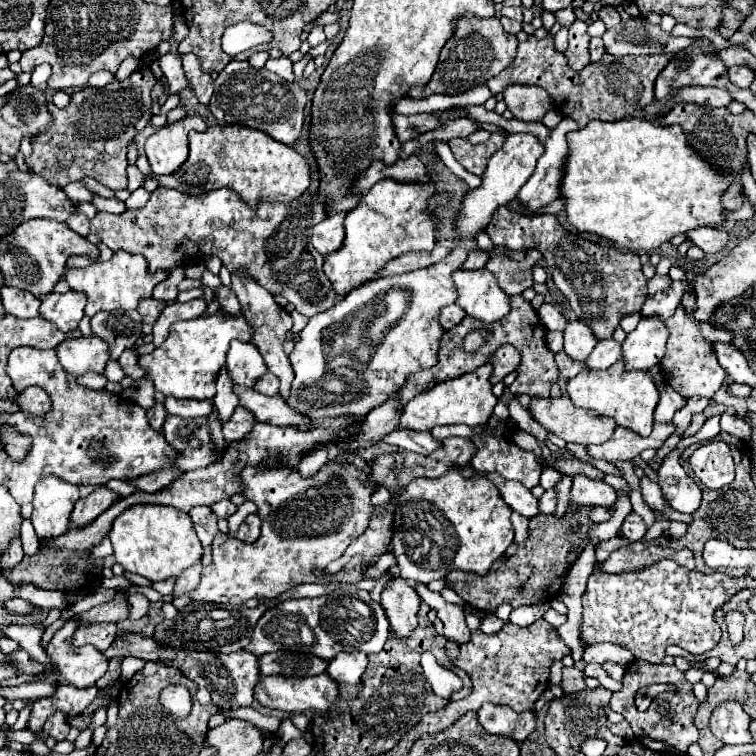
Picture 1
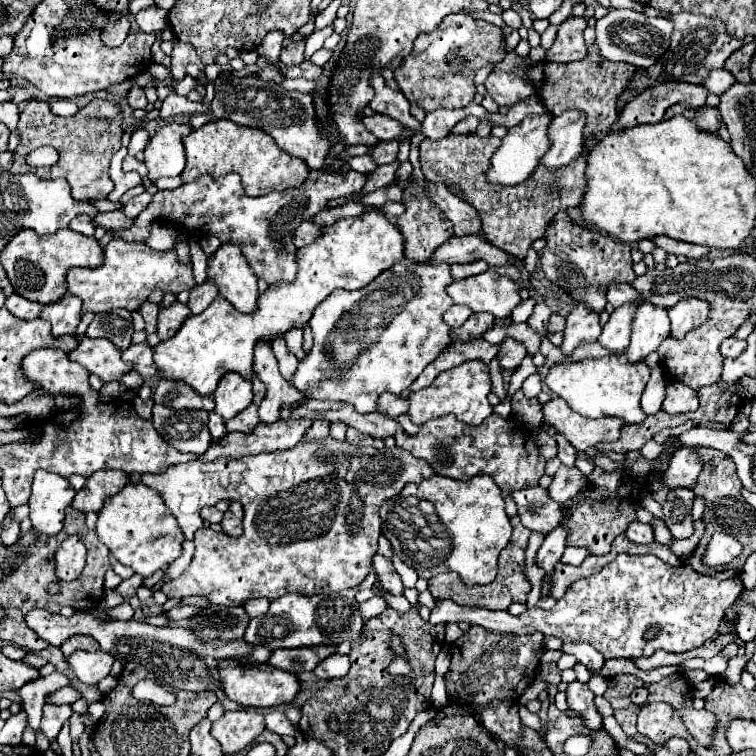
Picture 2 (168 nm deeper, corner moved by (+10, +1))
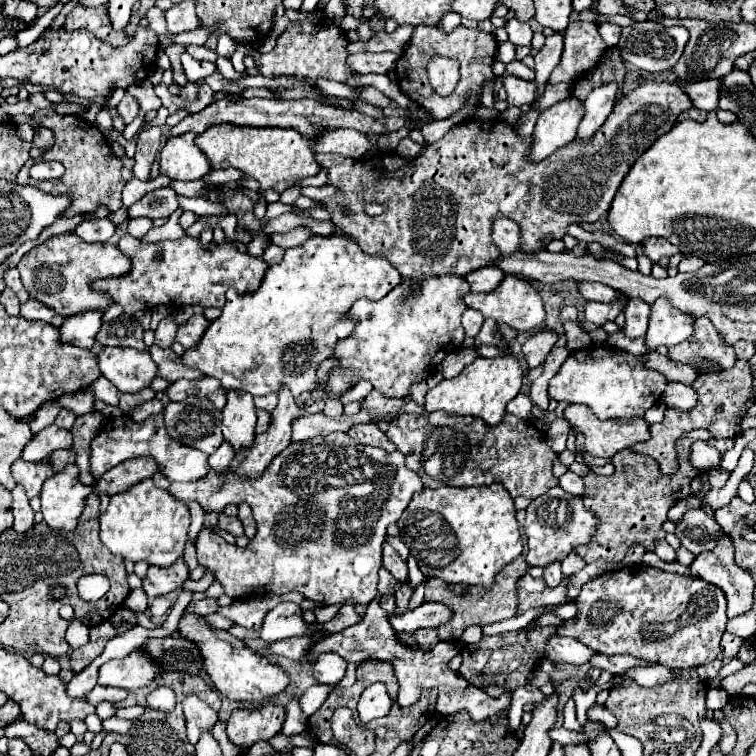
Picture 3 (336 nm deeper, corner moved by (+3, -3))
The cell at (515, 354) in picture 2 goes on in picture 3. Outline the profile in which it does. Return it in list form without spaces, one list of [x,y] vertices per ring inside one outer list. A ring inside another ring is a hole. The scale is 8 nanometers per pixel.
[[[538,331],[522,345],[522,353],[524,353],[524,359],[530,369],[538,367],[546,359],[554,341],[556,341],[556,335],[552,331]]]

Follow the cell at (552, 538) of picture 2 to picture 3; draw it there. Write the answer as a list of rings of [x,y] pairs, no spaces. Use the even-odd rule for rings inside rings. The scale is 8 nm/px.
[[[552,561],[544,567],[544,581],[548,587],[556,587],[562,581],[562,571],[560,571],[560,561]]]

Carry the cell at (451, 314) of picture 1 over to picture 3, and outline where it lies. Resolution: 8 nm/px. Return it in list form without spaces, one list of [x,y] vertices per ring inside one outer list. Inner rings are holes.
[[[466,309],[462,313],[462,327],[466,331],[466,337],[476,337],[478,331],[480,331],[480,327],[482,327],[482,321],[484,321],[484,317],[480,315],[480,311]]]

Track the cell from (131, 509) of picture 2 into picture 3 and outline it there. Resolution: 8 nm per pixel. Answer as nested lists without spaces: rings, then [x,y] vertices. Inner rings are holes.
[[[144,479],[140,485],[136,485],[136,489],[110,497],[108,509],[100,515],[100,539],[114,555],[120,555],[122,559],[170,567],[182,557],[188,525],[188,509],[176,503],[176,499],[172,499],[164,489],[158,489],[152,479]]]

